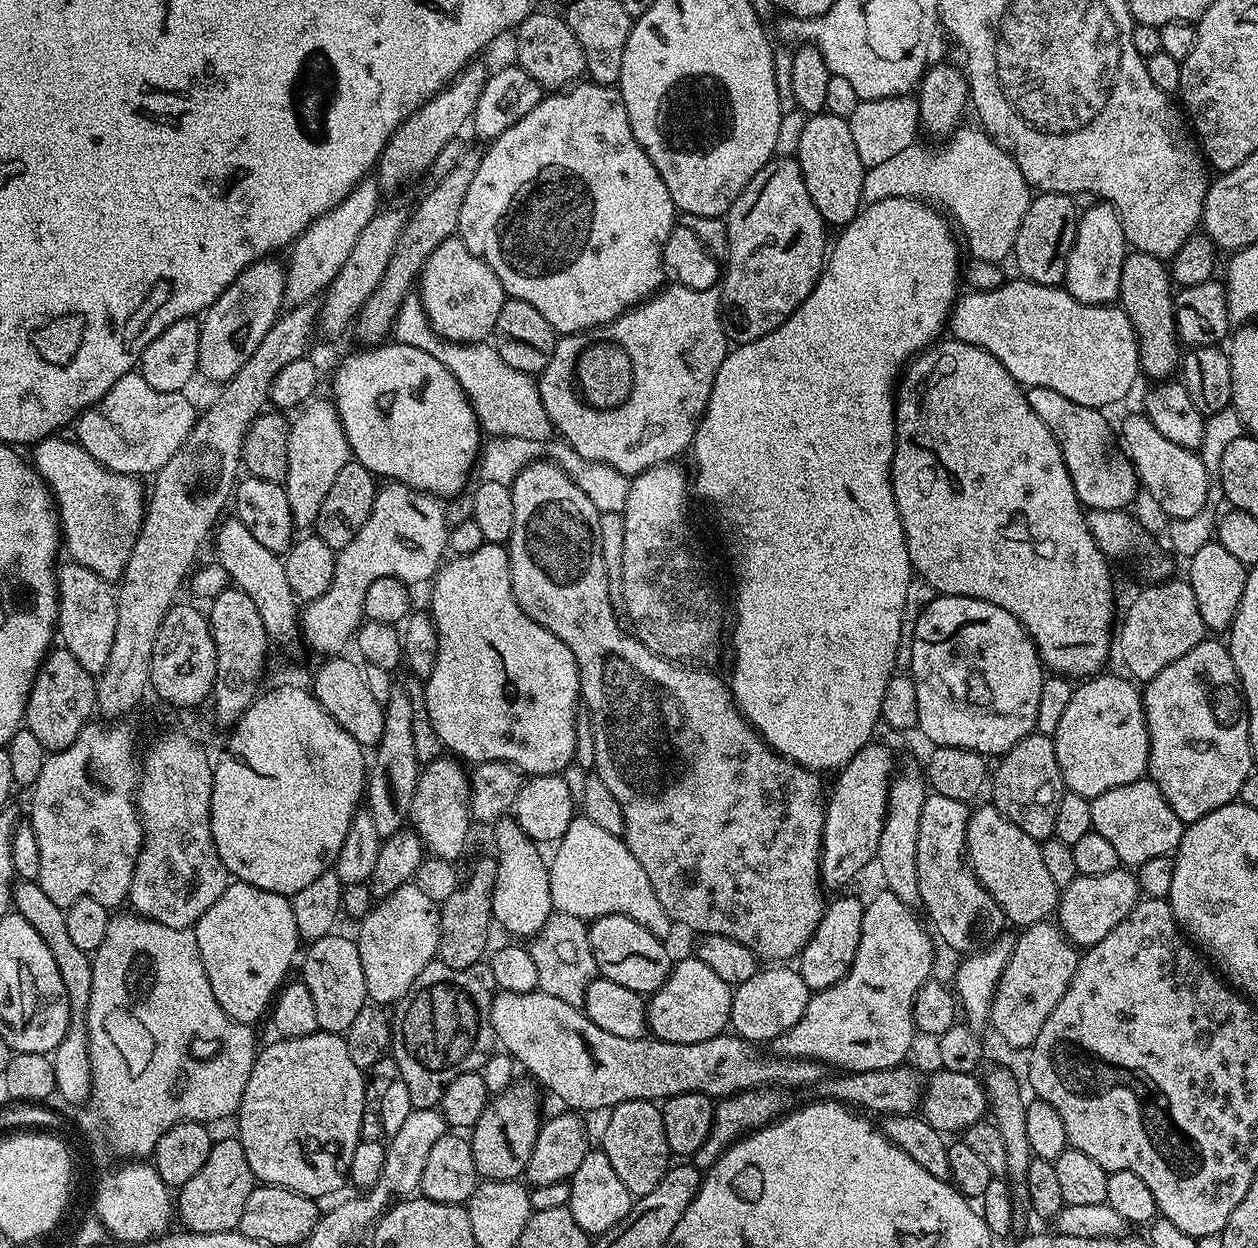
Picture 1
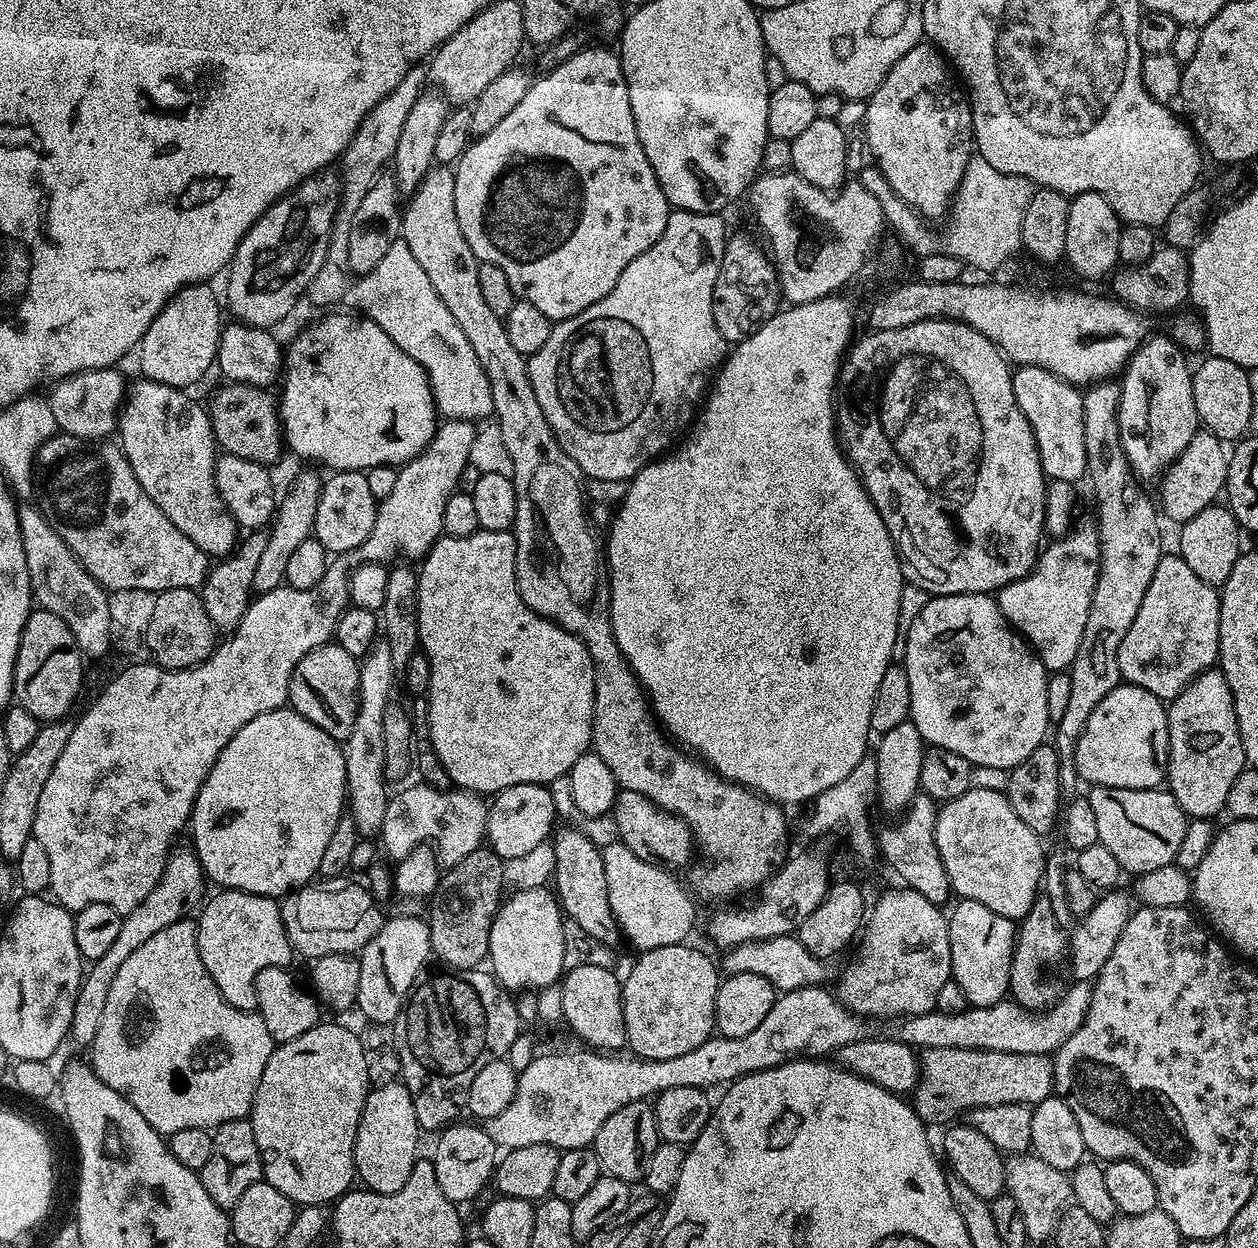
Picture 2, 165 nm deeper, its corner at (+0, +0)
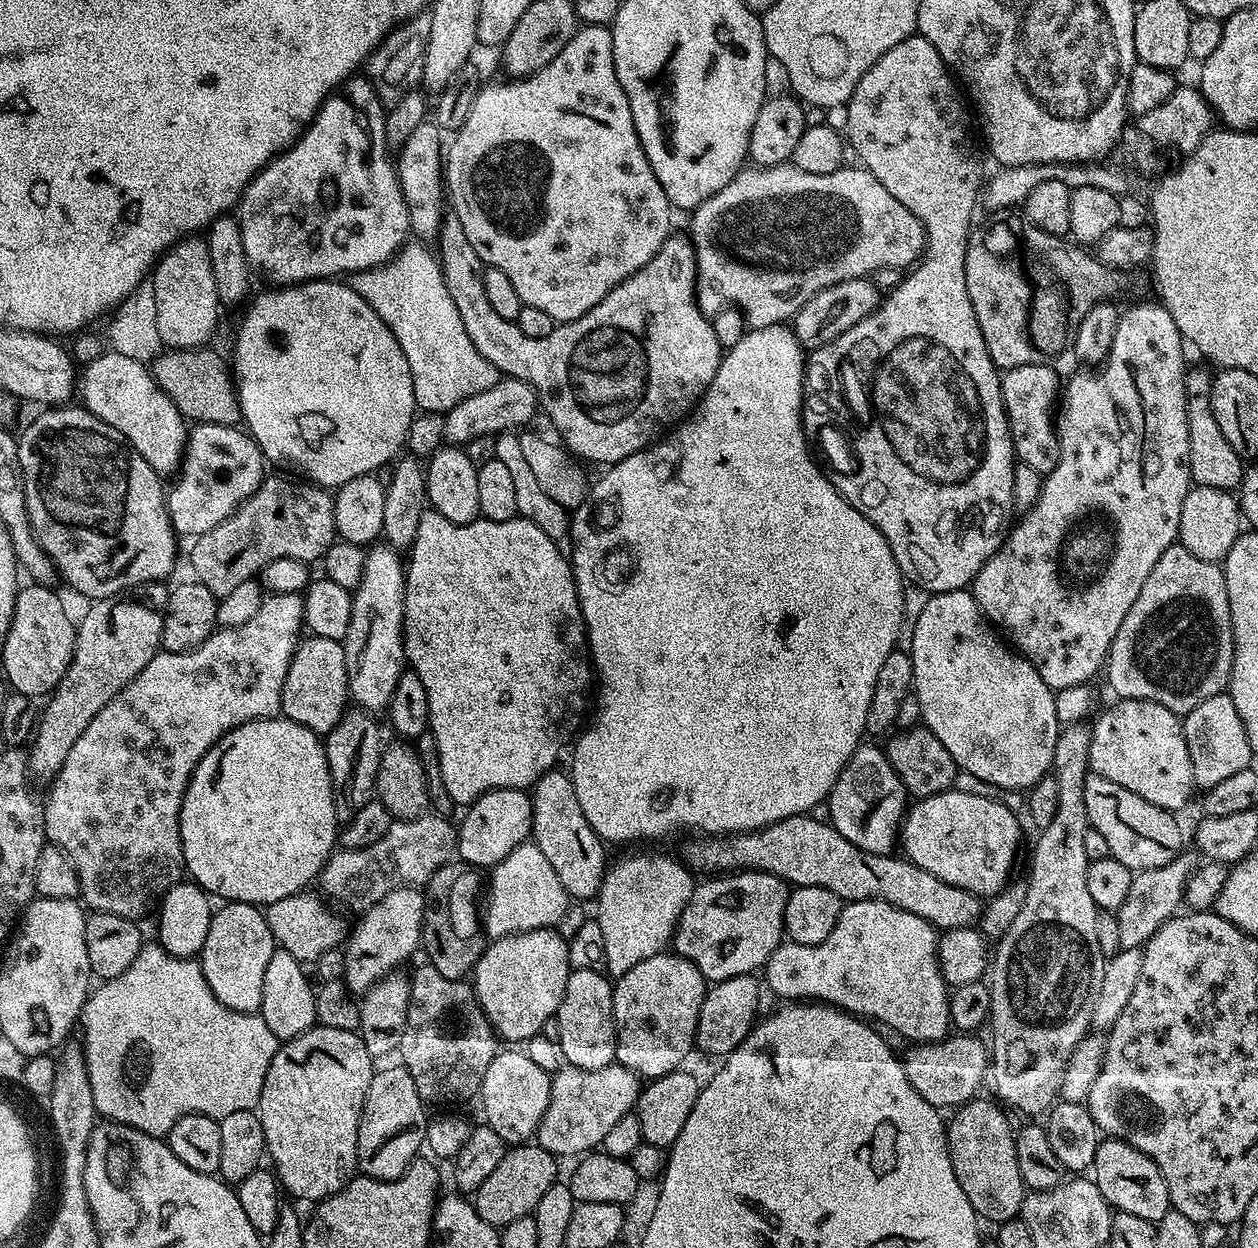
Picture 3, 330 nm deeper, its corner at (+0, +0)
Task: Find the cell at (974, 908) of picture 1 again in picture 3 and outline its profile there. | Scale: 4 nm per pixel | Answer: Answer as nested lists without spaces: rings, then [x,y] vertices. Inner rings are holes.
[[[879,743],[859,744],[848,765],[838,774],[826,801],[827,819],[842,838],[854,842],[864,852],[891,856],[898,848],[898,833],[910,804],[910,794],[894,766],[890,766],[887,751],[876,744]]]

